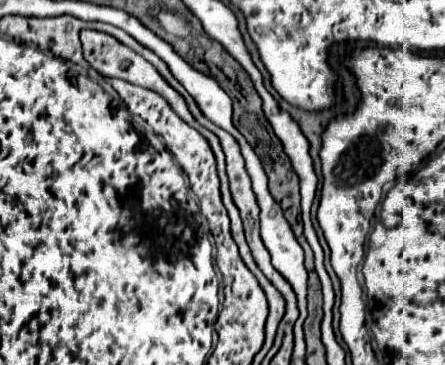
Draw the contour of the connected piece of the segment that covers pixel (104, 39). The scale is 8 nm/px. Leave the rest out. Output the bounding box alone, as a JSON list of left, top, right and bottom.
[81,30,225,172]

